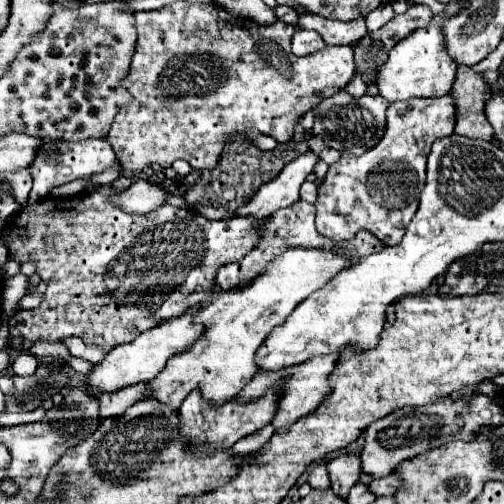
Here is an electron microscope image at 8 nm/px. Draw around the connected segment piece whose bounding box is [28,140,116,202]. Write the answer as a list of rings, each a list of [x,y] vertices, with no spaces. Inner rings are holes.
[[[44,140],[42,148],[36,154],[36,160],[28,168],[34,178],[30,202],[48,196],[54,186],[62,186],[76,178],[84,178],[84,176],[102,172],[102,170],[114,166],[114,160],[116,160],[116,154],[110,148],[110,144],[106,144],[106,140],[84,140],[84,142],[76,142],[76,144],[64,142],[64,140]]]

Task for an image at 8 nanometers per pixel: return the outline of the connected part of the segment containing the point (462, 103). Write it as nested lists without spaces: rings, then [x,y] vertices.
[[[460,66],[450,94],[456,100],[456,110],[458,110],[454,132],[460,136],[480,138],[490,142],[492,126],[486,120],[484,106],[492,98],[492,90],[486,86],[482,74],[476,74],[468,66]]]

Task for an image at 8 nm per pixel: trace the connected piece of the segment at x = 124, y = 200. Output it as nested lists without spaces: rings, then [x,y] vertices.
[[[136,180],[128,190],[122,190],[120,194],[112,196],[112,200],[124,212],[146,214],[146,212],[166,204],[168,196],[170,194],[160,184],[152,184],[152,182],[146,182],[146,180]]]

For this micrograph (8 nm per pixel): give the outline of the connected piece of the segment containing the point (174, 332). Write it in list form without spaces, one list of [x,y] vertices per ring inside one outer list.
[[[192,308],[190,312],[184,312],[184,316],[178,318],[170,318],[166,322],[162,322],[160,326],[150,328],[148,332],[142,332],[136,340],[116,346],[114,350],[110,350],[102,362],[98,362],[86,376],[84,376],[84,384],[86,388],[92,388],[94,392],[102,394],[102,392],[116,392],[120,388],[126,386],[134,386],[140,382],[150,382],[152,378],[156,378],[158,372],[164,370],[168,358],[172,358],[174,354],[190,348],[194,344],[194,340],[204,332],[202,324],[194,324],[194,316],[196,316],[196,308]]]

